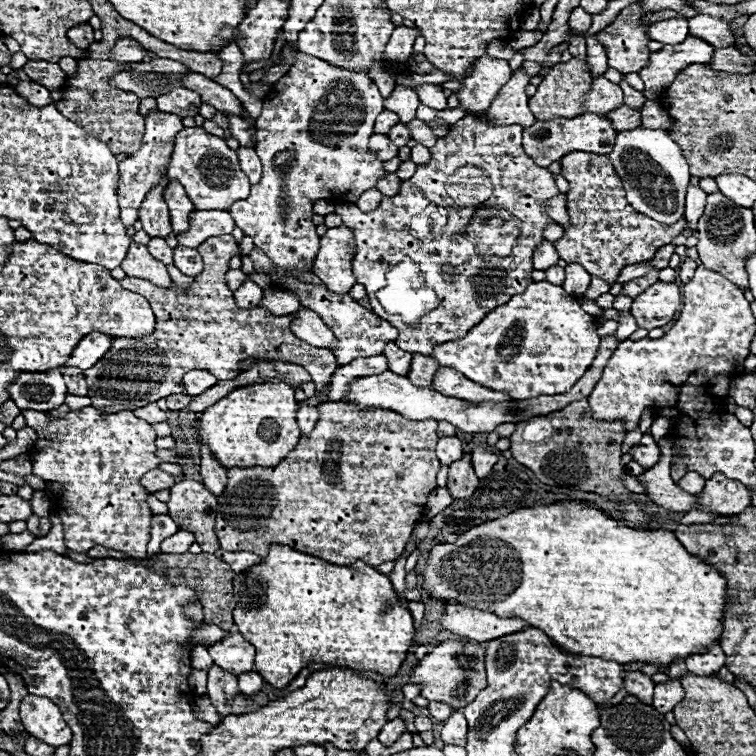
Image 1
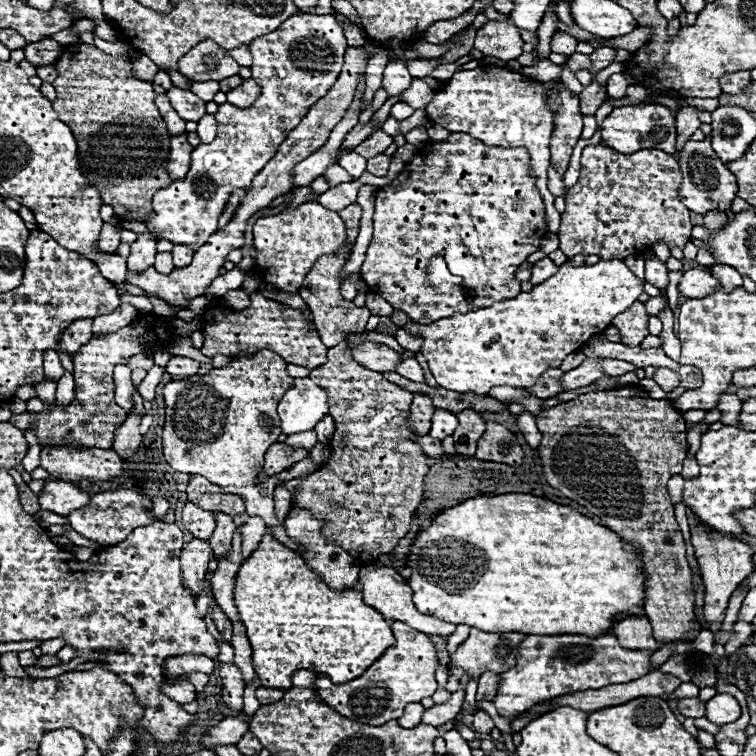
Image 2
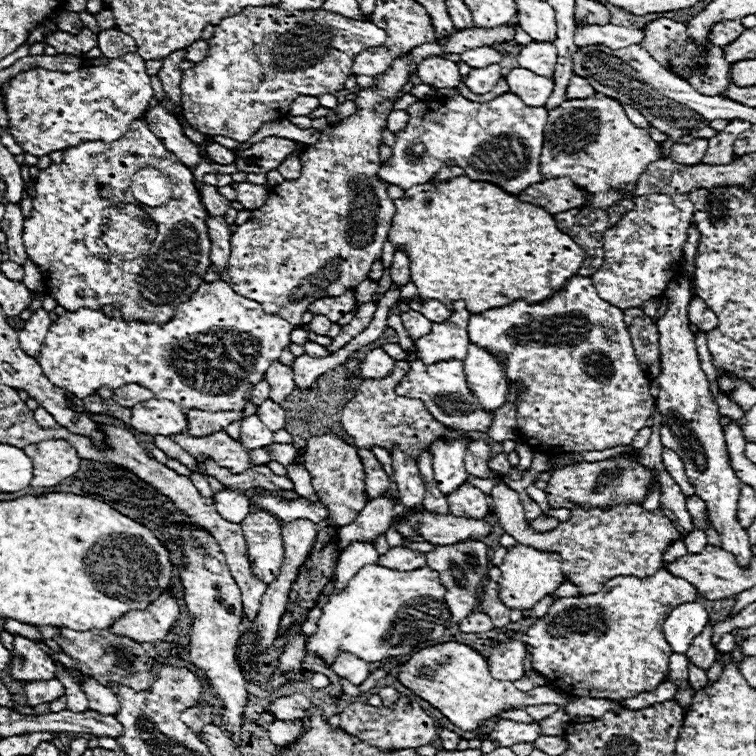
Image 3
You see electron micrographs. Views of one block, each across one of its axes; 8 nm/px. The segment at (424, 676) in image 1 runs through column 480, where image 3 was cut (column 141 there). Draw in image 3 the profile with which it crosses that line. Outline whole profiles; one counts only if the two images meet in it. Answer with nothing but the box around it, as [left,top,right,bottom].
[54,628,152,692]

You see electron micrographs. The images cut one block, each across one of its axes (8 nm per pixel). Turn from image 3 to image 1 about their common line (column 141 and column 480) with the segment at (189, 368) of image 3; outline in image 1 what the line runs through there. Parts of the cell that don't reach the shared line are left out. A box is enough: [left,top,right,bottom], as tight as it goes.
[432,280,600,400]

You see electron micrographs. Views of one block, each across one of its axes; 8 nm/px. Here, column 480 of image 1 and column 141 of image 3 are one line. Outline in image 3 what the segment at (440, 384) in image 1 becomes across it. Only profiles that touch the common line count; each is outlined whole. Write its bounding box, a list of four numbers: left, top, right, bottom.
[114,384,152,408]

